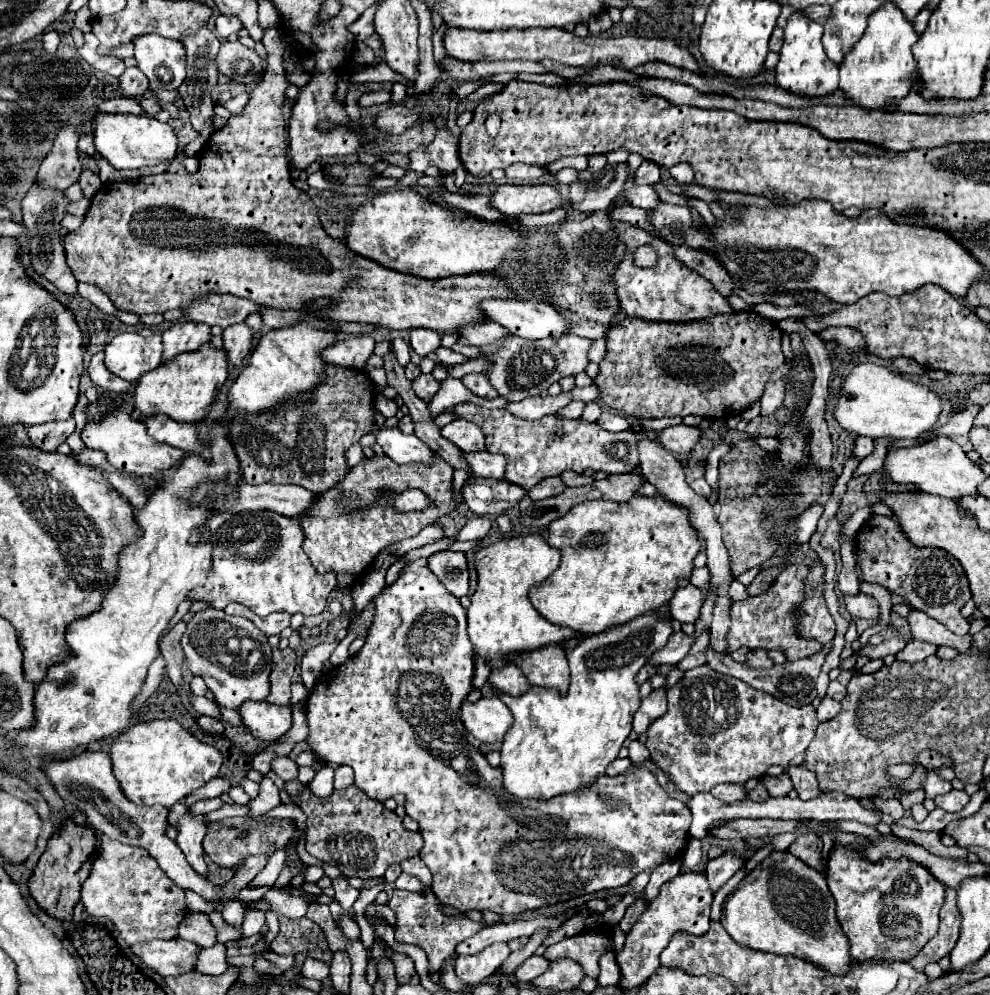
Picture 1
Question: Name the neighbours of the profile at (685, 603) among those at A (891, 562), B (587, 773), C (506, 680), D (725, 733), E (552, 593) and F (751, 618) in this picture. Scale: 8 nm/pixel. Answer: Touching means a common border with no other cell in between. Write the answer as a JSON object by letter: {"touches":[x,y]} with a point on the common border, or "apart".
{"A":"apart","B":{"touches":[669,611]},"C":"apart","D":"apart","E":{"touches":[675,592]},"F":"apart"}

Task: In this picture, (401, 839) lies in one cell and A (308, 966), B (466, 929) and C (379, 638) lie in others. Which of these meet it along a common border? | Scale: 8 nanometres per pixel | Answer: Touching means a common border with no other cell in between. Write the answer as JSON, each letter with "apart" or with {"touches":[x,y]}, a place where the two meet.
{"A":"apart","B":{"touches":[409,858]},"C":{"touches":[367,795]}}

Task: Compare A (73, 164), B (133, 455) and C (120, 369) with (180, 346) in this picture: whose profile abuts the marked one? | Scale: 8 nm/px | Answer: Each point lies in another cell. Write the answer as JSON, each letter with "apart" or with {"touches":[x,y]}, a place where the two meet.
{"A":"apart","B":"apart","C":{"touches":[162,348]}}

